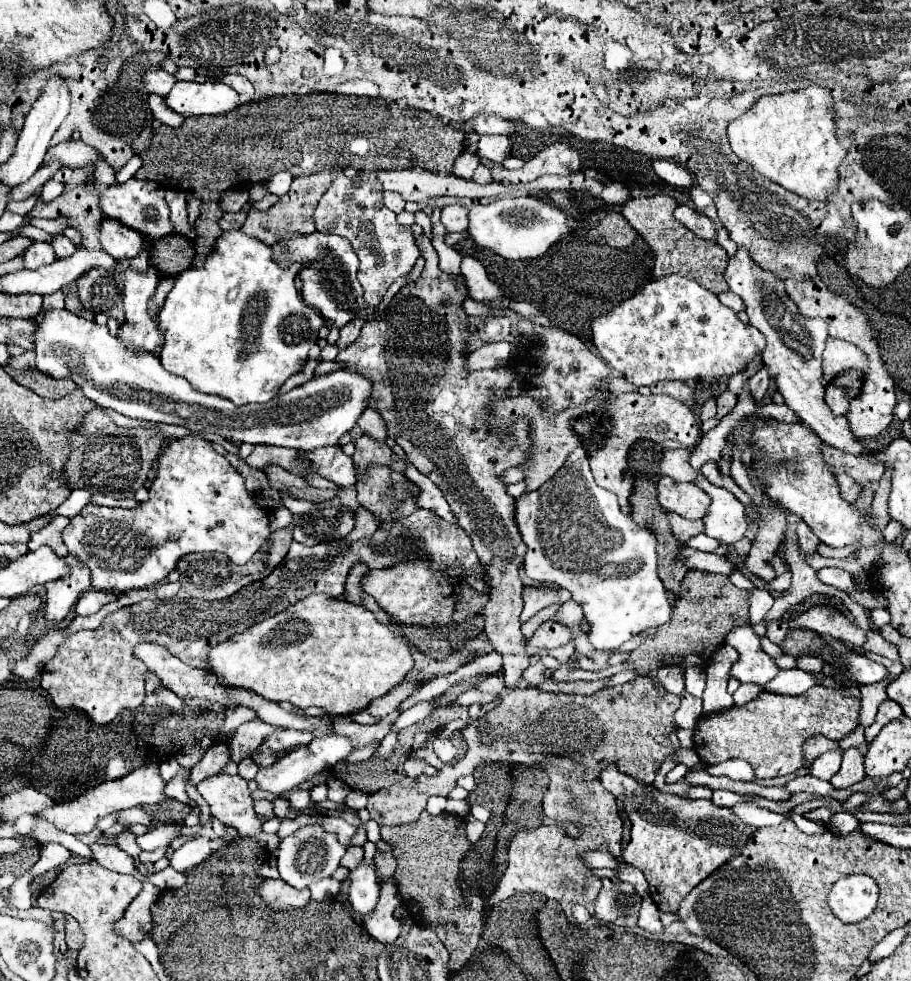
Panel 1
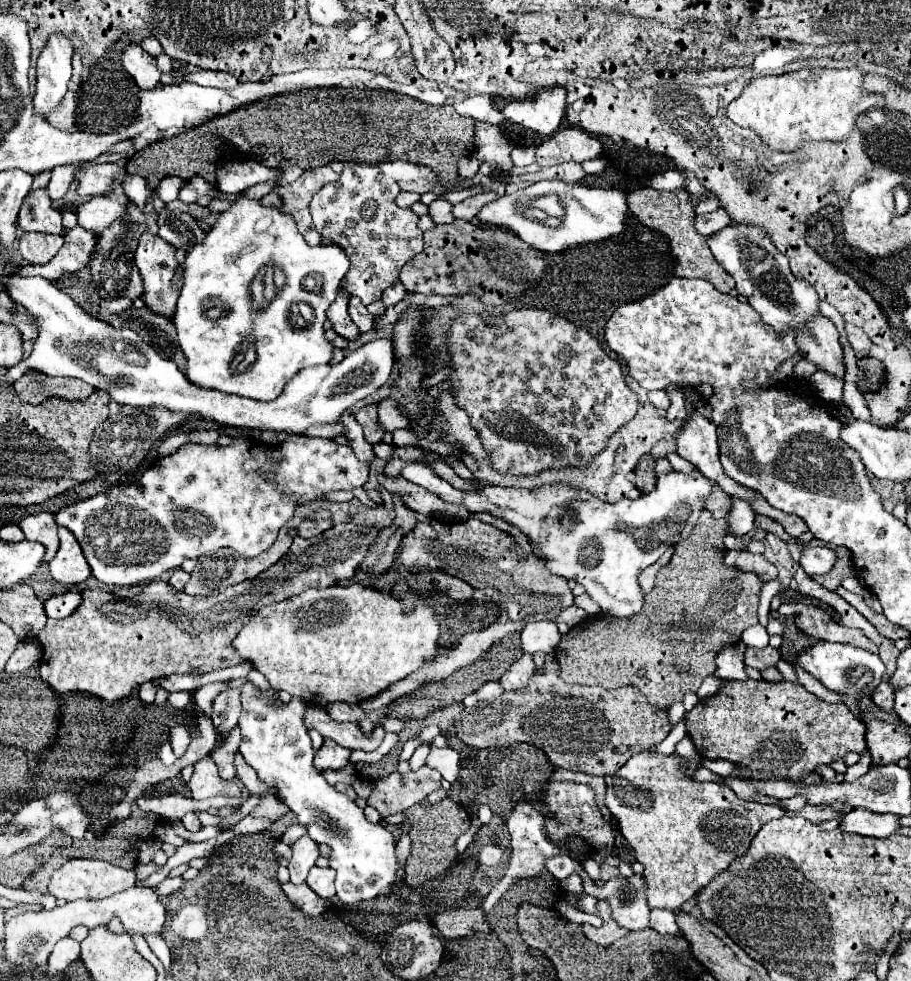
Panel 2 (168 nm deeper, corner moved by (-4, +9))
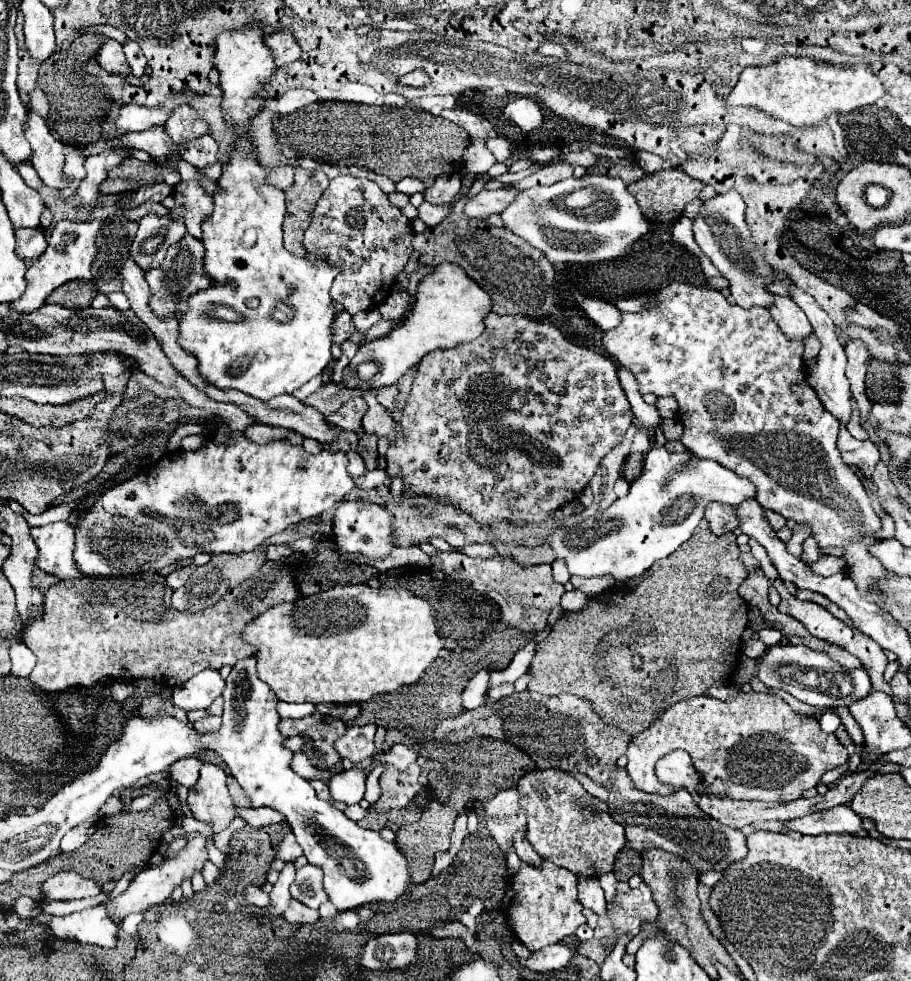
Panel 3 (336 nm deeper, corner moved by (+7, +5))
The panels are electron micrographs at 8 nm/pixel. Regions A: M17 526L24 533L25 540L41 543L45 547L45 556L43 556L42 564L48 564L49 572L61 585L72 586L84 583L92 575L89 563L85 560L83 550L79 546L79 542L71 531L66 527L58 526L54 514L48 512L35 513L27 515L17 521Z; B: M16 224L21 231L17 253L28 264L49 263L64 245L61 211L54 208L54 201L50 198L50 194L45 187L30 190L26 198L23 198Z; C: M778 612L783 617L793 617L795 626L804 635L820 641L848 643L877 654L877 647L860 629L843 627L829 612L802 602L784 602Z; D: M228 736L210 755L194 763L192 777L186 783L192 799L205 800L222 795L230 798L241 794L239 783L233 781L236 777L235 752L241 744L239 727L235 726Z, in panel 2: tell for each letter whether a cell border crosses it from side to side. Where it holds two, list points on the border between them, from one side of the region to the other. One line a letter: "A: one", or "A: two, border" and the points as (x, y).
A: two, border (58, 526), (57, 536), (59, 543), (56, 553), (48, 563)
B: two, border (21, 232), (42, 231), (52, 234), (63, 234)
C: one
D: two, border (210, 755), (217, 767), (218, 773), (223, 778), (232, 780)

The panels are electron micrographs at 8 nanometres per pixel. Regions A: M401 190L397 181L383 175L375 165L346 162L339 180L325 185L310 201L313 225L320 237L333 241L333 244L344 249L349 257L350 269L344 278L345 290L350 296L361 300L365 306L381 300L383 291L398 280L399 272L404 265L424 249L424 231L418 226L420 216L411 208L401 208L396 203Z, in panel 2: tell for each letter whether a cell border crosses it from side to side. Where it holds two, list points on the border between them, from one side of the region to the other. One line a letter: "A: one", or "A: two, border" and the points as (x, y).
A: one

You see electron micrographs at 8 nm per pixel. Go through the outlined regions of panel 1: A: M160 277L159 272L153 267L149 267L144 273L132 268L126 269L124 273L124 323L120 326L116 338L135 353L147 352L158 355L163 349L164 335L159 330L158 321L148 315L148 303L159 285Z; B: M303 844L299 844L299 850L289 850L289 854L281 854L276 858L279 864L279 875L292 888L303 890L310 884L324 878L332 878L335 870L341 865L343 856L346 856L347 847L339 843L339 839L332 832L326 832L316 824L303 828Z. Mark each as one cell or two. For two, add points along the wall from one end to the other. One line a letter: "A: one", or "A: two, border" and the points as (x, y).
A: one
B: one

